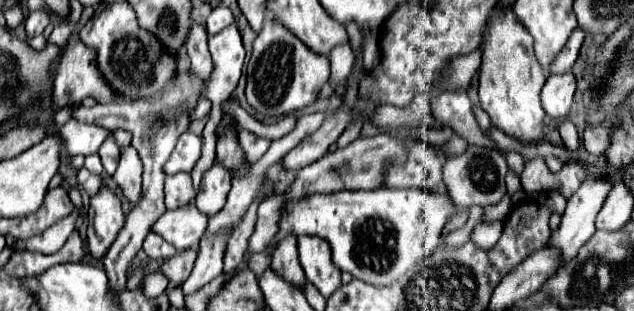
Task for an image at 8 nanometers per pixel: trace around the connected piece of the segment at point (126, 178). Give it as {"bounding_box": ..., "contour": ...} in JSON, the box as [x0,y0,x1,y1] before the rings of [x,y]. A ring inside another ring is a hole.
{"bounding_box":[112,145,142,205],"contour":[[[132,145],[120,149],[118,169],[112,177],[118,183],[118,187],[124,191],[124,195],[130,199],[130,205],[134,205],[142,191],[142,161]]]}

